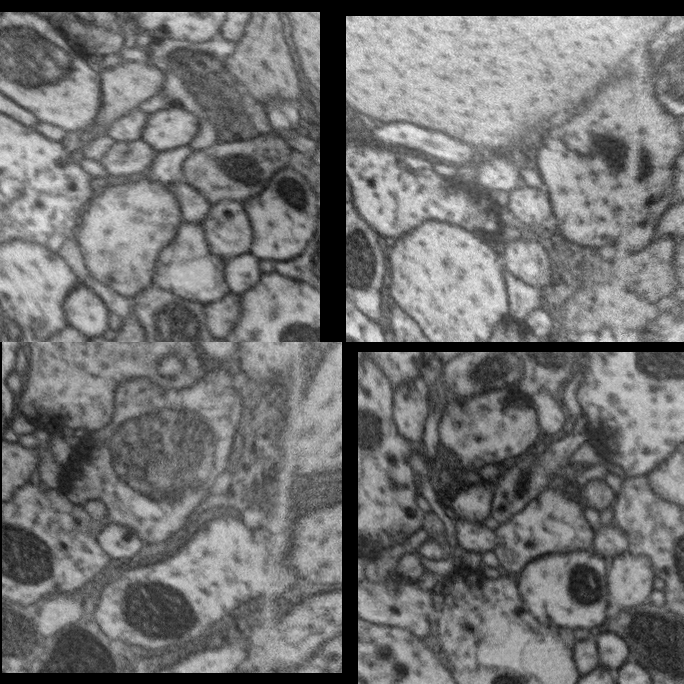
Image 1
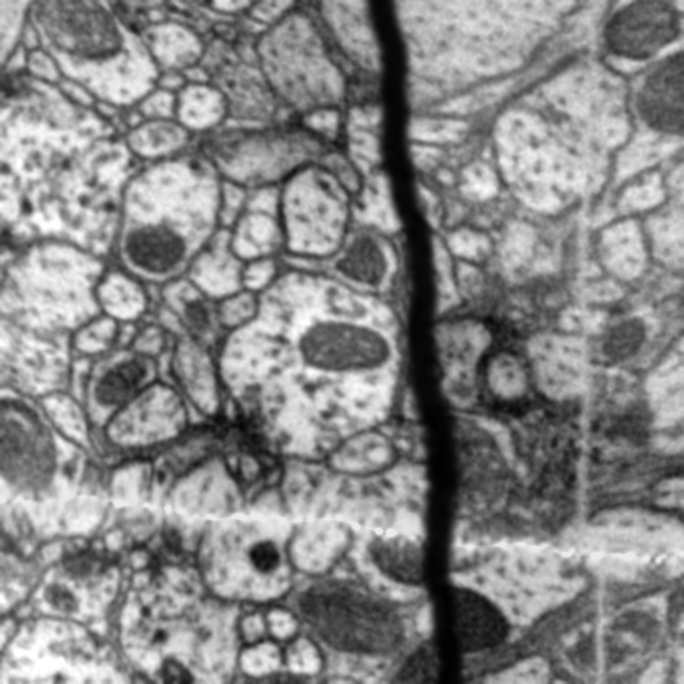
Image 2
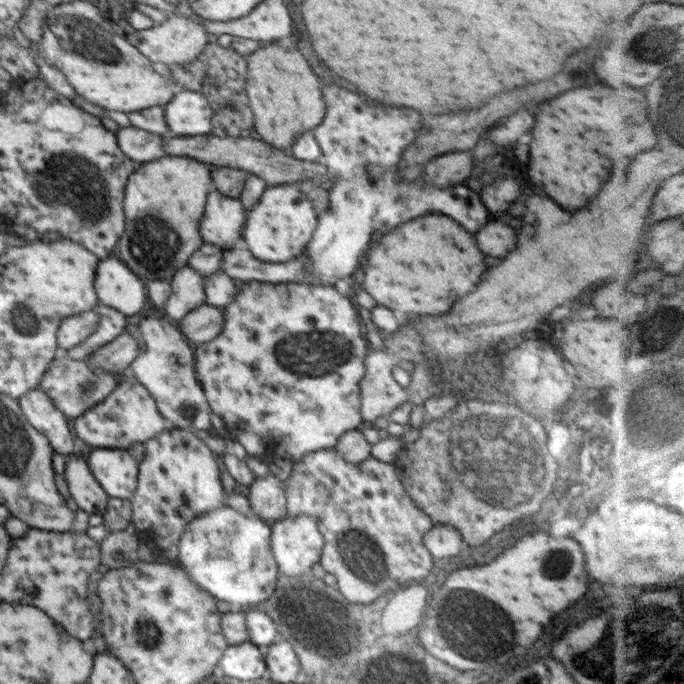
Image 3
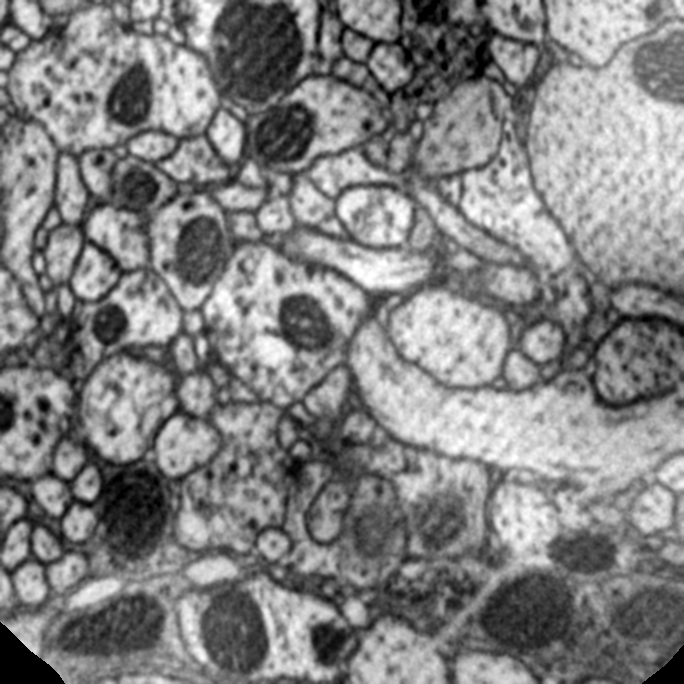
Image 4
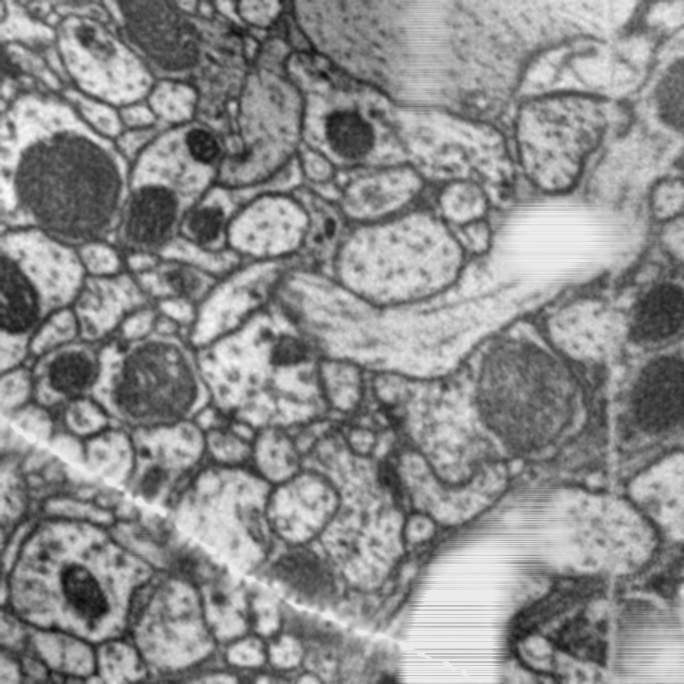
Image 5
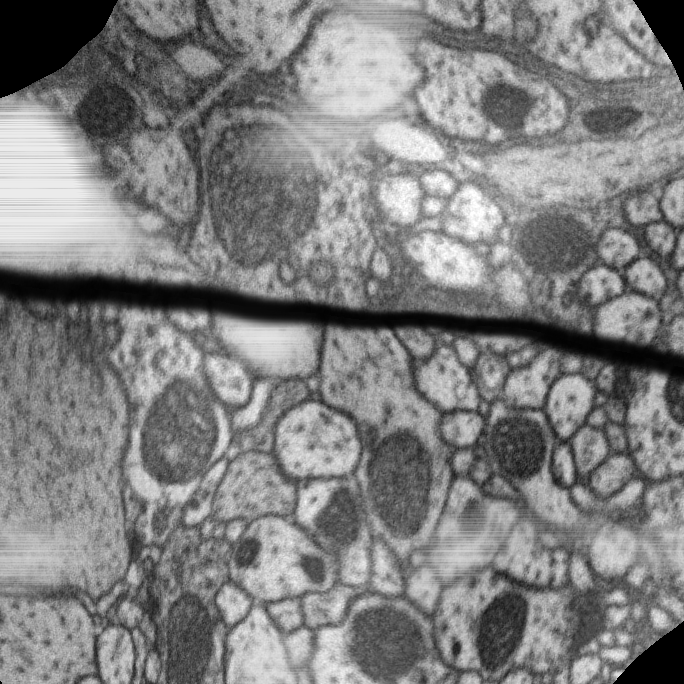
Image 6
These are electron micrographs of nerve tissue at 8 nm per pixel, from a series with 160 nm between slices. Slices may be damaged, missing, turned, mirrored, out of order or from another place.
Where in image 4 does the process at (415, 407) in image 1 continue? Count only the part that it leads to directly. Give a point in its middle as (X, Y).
(71, 195)

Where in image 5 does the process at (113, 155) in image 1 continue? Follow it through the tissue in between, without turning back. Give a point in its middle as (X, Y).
(106, 119)

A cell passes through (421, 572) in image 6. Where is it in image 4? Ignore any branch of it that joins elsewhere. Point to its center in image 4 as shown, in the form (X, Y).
(226, 135)

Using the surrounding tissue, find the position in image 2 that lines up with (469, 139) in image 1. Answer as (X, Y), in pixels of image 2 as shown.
(416, 113)

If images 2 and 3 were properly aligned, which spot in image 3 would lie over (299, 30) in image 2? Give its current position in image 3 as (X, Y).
(285, 46)

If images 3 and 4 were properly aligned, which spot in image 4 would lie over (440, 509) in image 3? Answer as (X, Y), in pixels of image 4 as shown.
(296, 530)

